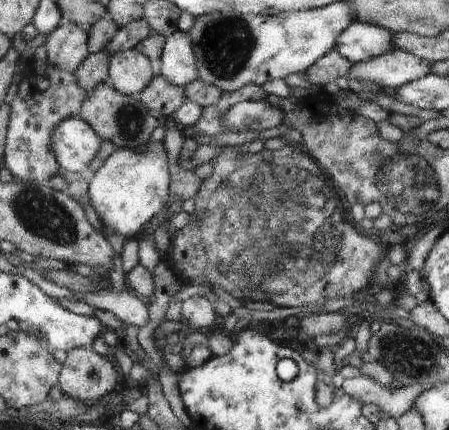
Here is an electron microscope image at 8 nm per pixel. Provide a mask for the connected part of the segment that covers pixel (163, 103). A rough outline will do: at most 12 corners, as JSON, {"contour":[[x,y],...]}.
{"contour":[[152,79],[139,100],[160,119],[187,100],[183,87]]}

